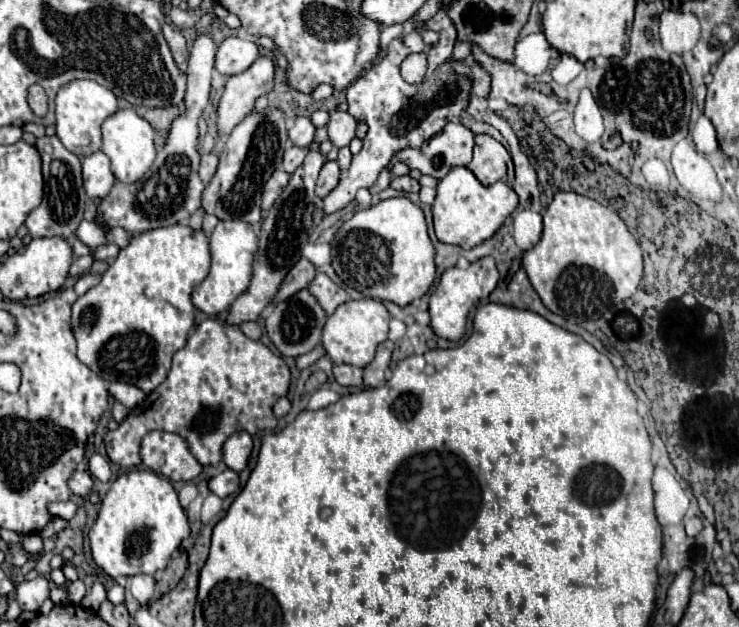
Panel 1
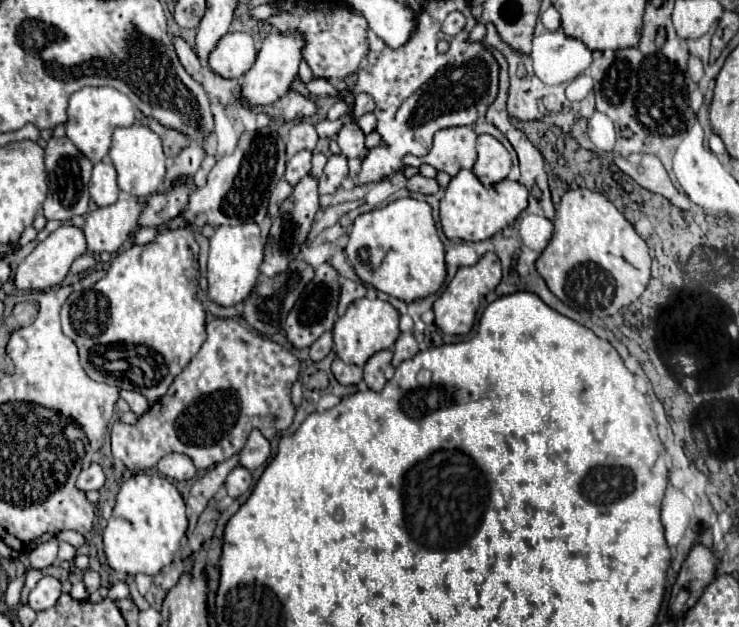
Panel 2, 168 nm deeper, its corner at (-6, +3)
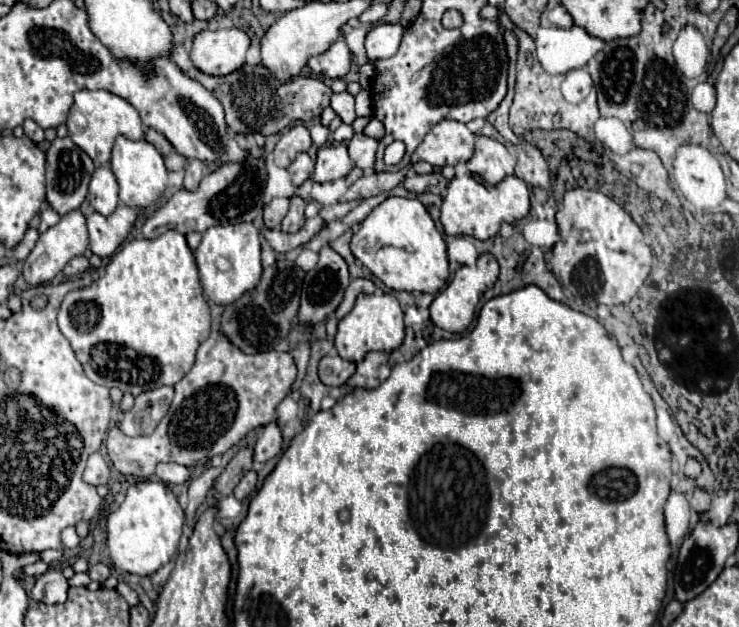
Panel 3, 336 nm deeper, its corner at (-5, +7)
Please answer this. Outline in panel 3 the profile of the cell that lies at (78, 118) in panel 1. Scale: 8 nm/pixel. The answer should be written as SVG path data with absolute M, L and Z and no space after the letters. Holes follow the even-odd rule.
M79 90L75 94L75 102L67 118L67 130L69 130L69 138L81 150L85 150L95 164L101 164L101 166L109 164L111 148L119 134L131 140L143 138L143 122L139 118L139 112L125 98L105 90Z

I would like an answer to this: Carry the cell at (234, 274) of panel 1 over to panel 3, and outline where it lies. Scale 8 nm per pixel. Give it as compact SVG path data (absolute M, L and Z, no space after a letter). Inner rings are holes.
M227 224L213 226L203 234L199 248L195 250L195 262L201 276L205 298L215 304L231 304L245 292L253 290L261 278L261 244L259 230L253 224Z

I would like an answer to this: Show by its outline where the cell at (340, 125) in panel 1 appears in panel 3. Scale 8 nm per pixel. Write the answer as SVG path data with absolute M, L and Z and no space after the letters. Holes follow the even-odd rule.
M353 134L353 138L347 142L347 150L355 166L361 170L371 170L375 164L375 150L377 150L377 140L365 136L365 134Z

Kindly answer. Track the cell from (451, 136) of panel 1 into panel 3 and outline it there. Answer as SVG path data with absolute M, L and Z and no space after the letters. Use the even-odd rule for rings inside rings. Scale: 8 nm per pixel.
M443 120L433 126L419 148L413 152L411 162L425 160L433 166L457 166L473 156L475 134L461 122Z

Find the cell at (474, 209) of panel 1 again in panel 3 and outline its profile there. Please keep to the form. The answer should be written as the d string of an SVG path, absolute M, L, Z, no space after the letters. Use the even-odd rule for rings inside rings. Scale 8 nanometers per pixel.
M471 172L457 174L449 186L447 196L443 198L441 206L441 224L445 234L449 236L473 236L477 240L487 240L499 234L503 222L515 224L523 216L529 214L529 190L527 184L517 176L507 176L497 186L489 186L489 190L477 182Z

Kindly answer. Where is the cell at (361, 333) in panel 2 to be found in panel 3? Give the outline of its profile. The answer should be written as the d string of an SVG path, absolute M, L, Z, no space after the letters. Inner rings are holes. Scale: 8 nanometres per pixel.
M361 294L353 310L339 322L335 334L335 348L343 360L361 362L367 352L391 352L403 342L403 310L391 294Z

